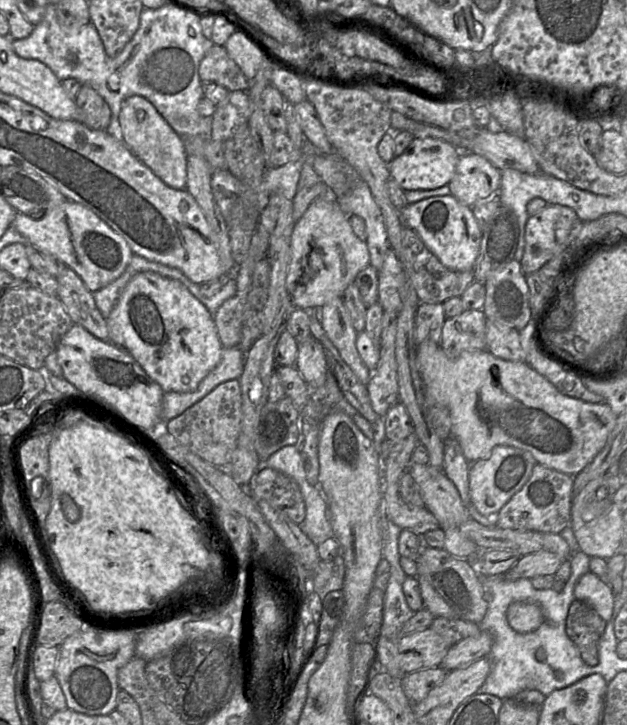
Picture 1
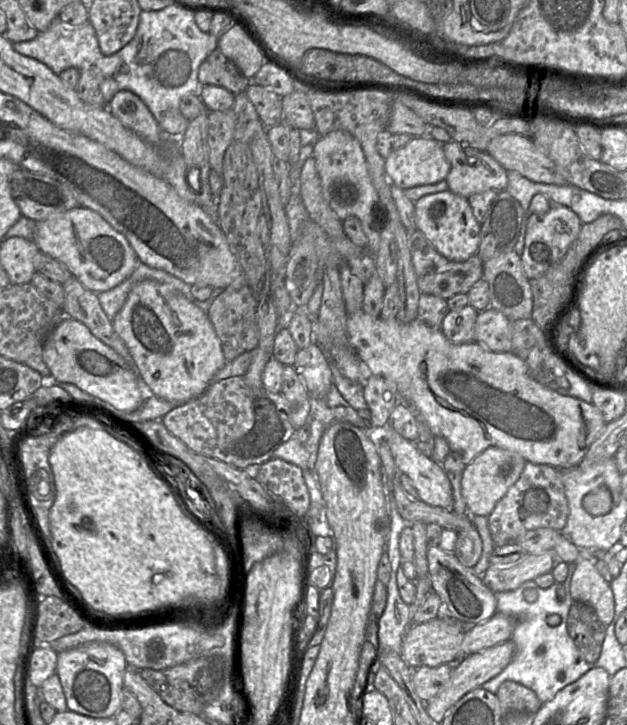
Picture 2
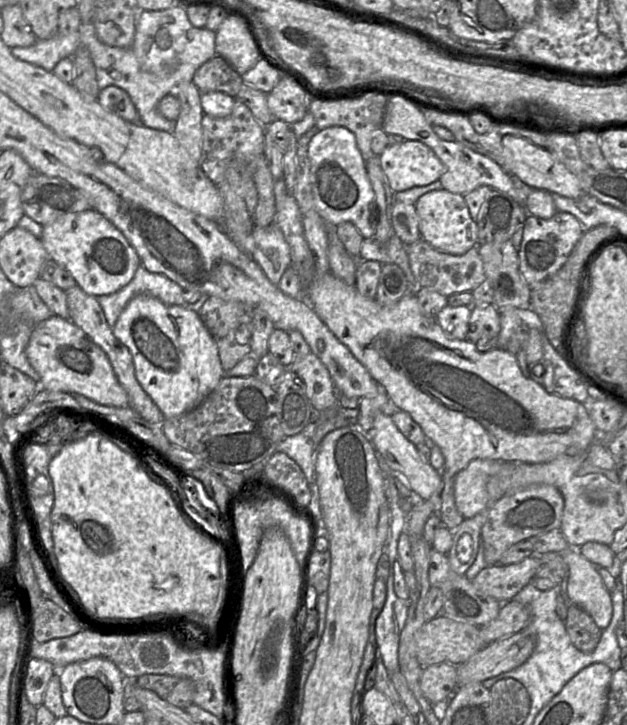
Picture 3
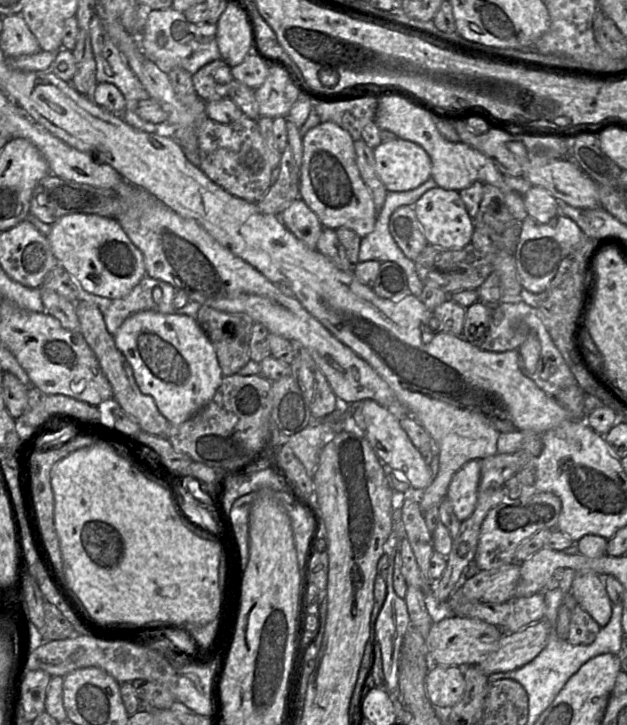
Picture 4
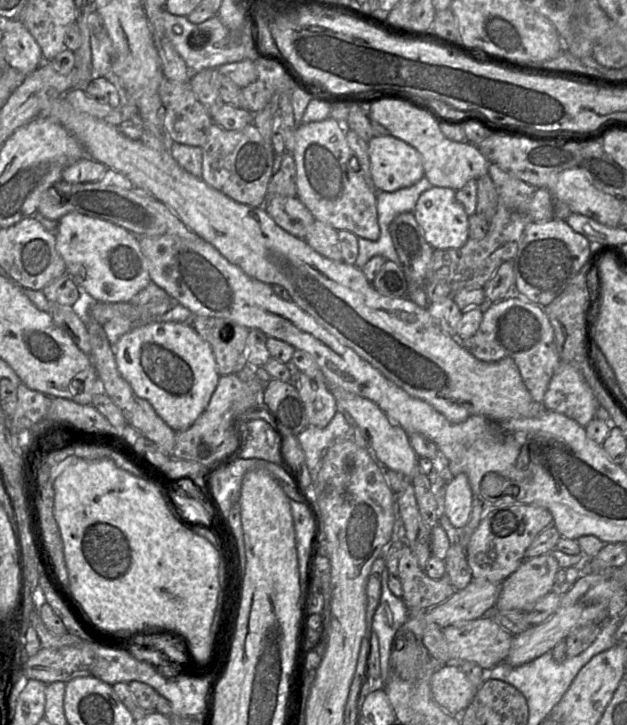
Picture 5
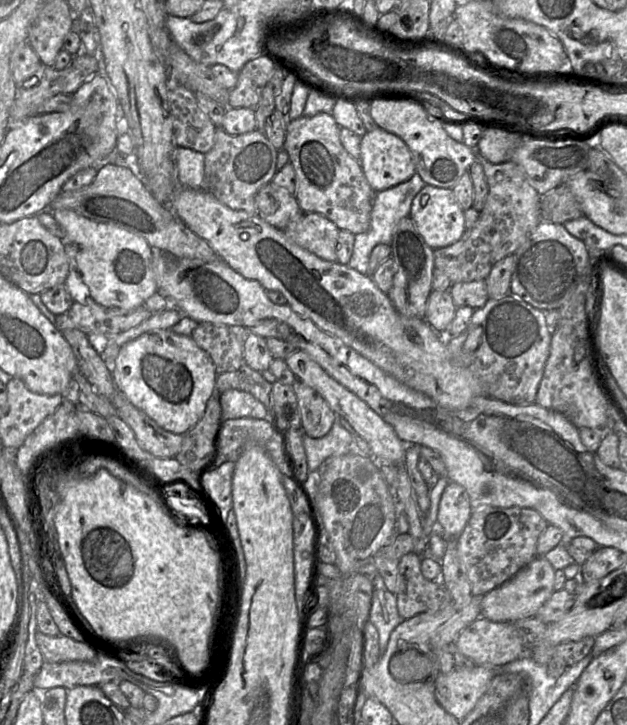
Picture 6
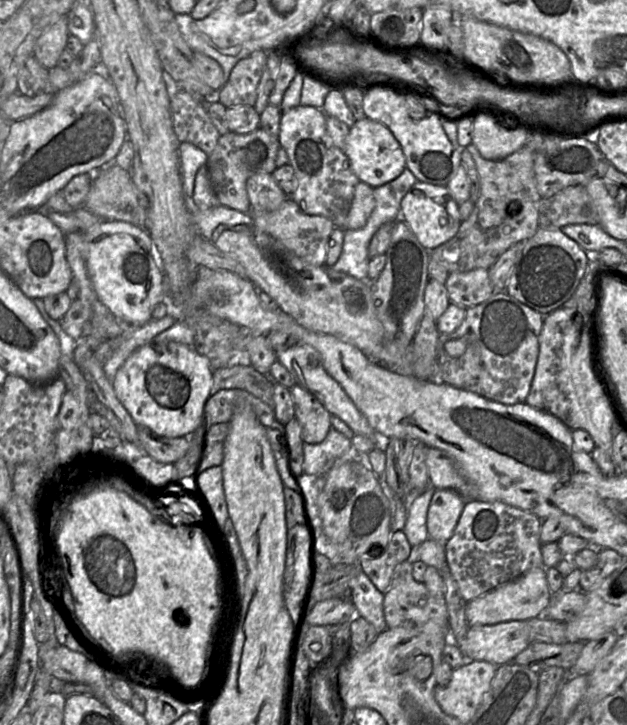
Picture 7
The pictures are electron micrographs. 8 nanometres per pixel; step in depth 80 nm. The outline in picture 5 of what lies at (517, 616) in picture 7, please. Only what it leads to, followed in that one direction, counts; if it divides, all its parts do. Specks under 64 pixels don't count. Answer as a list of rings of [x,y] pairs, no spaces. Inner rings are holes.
[[[550,554],[525,559],[518,569],[501,583],[493,609],[525,611],[552,591],[559,570]]]

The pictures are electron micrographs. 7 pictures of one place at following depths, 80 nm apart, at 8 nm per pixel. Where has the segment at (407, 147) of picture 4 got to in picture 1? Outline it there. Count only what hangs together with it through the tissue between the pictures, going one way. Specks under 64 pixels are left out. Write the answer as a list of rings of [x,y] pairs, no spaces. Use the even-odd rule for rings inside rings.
[[[416,137],[403,154],[394,157],[389,163],[389,172],[404,190],[432,190],[448,185],[453,178],[460,151],[441,139]]]

